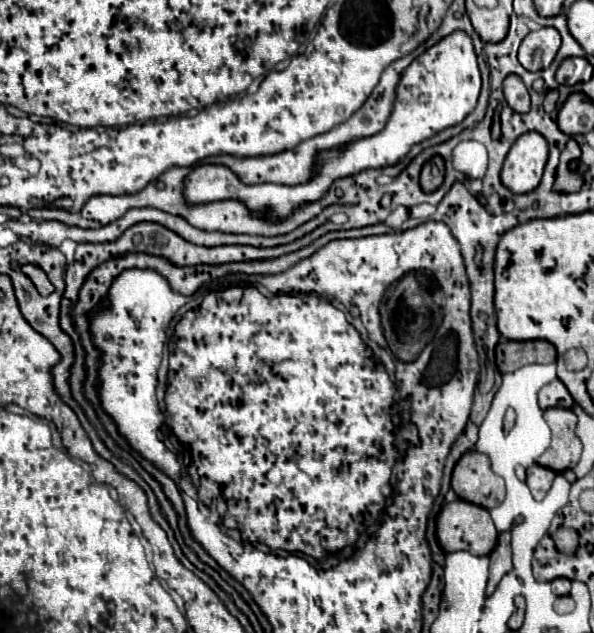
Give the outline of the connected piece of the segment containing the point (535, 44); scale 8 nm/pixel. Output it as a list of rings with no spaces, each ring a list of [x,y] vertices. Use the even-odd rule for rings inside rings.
[[[540,28],[536,32],[530,32],[518,50],[518,60],[526,70],[532,70],[532,52],[540,48],[542,50],[542,68],[548,68],[554,60],[558,48],[560,48],[560,34],[556,28]]]

